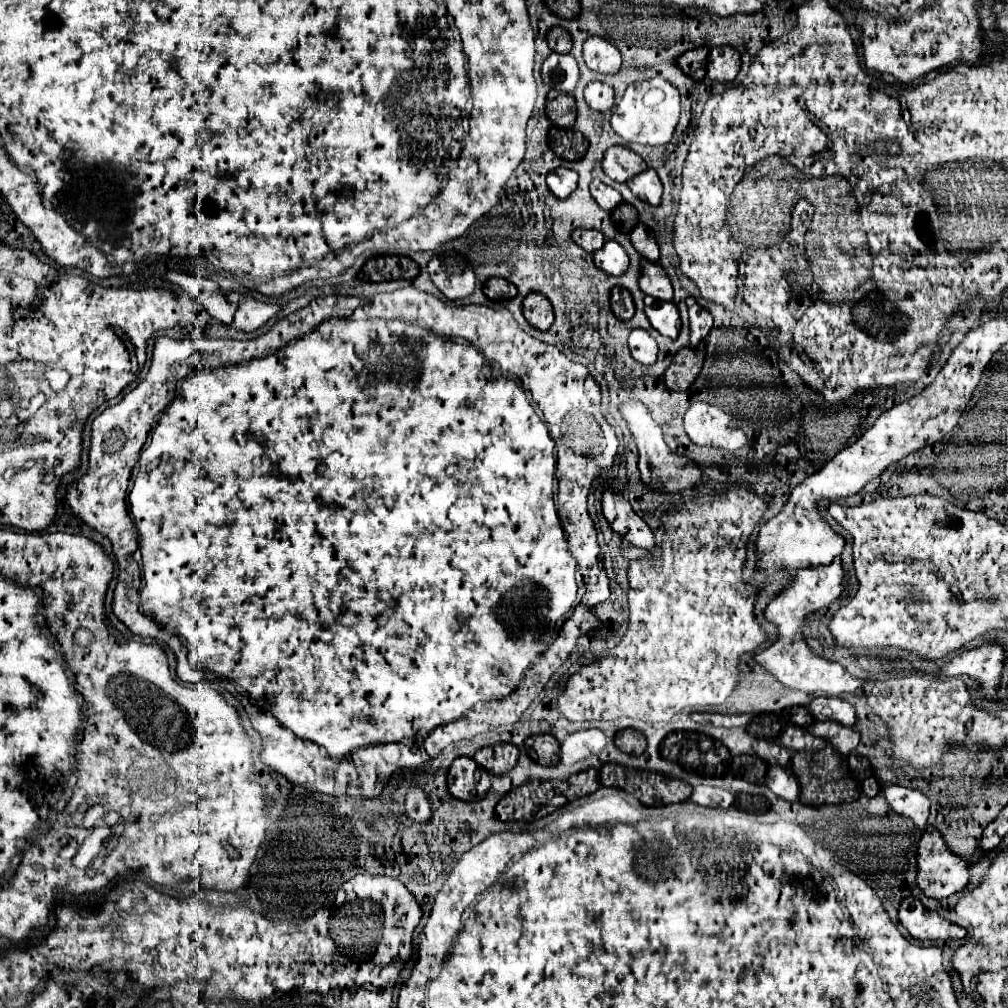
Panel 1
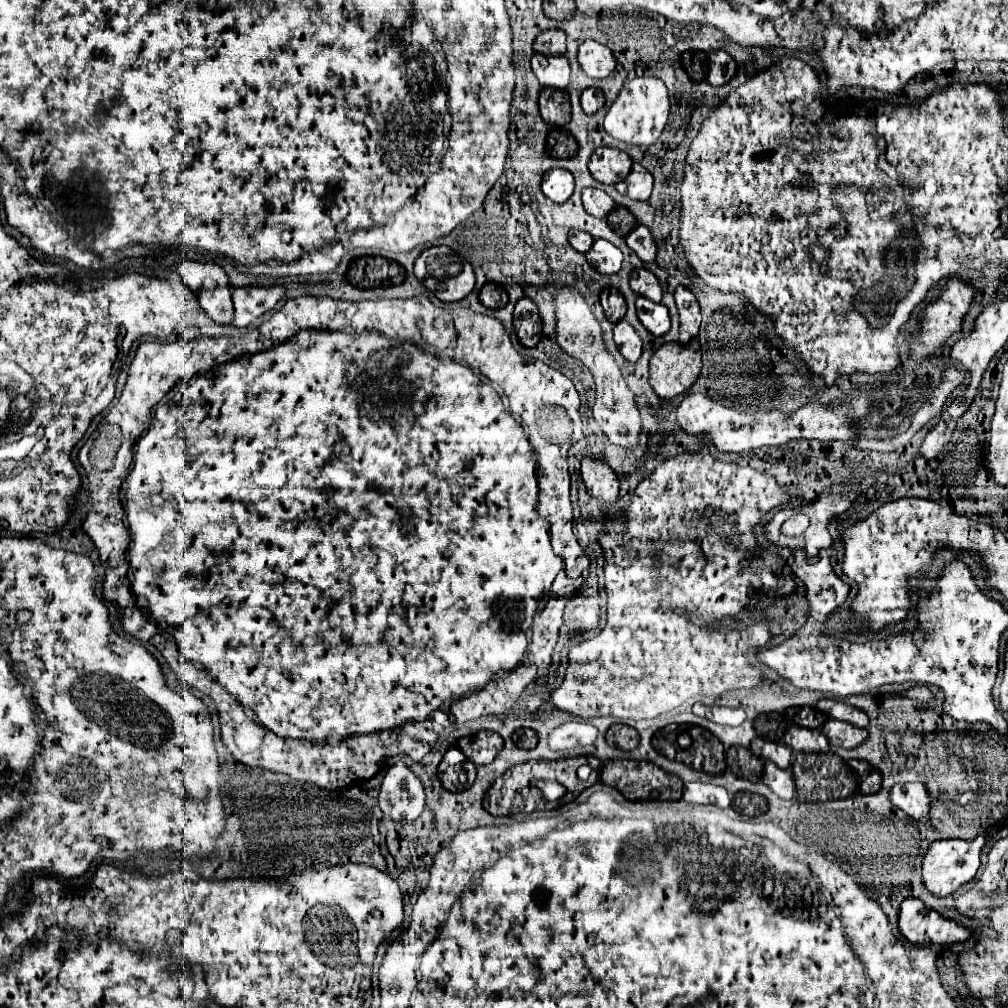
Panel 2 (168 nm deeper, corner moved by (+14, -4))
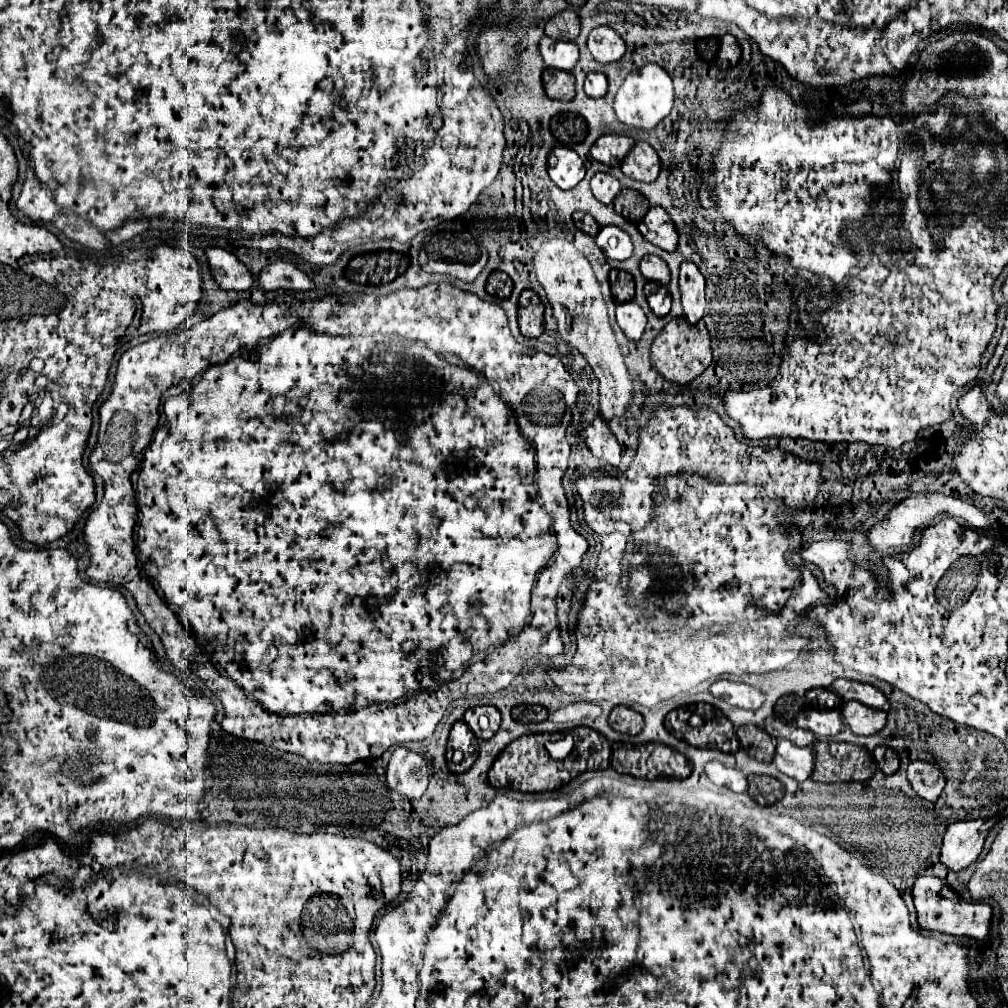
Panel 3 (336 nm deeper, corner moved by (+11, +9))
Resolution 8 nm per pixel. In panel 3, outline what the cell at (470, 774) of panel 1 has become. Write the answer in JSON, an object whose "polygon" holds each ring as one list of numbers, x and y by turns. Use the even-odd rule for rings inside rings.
{"polygon":[[456,721,450,739,448,739,448,749,446,749,446,763,452,773,464,773,468,771,478,757,478,745,476,737,464,725,464,721]]}

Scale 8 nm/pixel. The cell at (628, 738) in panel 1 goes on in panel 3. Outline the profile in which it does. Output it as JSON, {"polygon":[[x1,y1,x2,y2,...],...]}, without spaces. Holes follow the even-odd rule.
{"polygon":[[614,707,608,719,610,727,618,733,640,733,644,727,642,715,628,707]]}

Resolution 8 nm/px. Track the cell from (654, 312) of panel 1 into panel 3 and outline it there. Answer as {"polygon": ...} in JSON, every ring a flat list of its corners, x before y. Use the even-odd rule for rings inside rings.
{"polygon":[[648,281,644,287,644,293,646,293,648,305,656,317,666,317,670,313,670,293,664,285]]}

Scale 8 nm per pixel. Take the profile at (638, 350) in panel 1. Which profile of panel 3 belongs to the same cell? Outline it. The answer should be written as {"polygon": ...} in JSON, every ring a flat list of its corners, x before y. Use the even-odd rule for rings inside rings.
{"polygon":[[634,301,616,307,616,321,628,339,640,341,646,327,646,315]]}

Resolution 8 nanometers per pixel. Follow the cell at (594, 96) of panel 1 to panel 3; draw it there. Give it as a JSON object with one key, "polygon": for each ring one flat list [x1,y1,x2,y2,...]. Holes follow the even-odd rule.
{"polygon":[[590,73,586,77,586,83,584,83,584,91,588,97,604,97,606,91,608,91,608,79,604,73]]}

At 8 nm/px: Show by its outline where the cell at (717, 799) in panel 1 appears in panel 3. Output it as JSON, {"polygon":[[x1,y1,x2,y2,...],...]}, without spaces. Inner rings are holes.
{"polygon":[[710,761,706,767,704,767,704,773,708,775,708,779,714,783,714,785,720,785,720,787,728,787,730,791,736,791,736,793,742,793,748,789,748,783,746,783,746,775,740,773,738,769,732,769,732,767,726,767,718,761]]}

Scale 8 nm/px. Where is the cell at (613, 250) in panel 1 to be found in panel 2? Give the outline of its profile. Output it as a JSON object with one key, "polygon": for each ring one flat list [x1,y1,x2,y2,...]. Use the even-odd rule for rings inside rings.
{"polygon":[[595,240,585,256,595,270,601,270,601,274,617,274,621,270,623,254,615,244,607,240]]}

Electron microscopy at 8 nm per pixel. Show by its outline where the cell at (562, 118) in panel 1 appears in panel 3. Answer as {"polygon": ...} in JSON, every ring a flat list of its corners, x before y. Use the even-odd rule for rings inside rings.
{"polygon":[[544,69,542,73,544,89,550,99,556,101,572,101,574,97,574,75,558,69]]}

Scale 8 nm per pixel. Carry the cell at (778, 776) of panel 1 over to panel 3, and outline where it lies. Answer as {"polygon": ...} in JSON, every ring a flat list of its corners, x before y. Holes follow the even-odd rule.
{"polygon":[[786,739,778,741,774,755,774,765,778,767,778,771,786,773,796,781,806,781,812,773,812,763,814,763,812,747,796,747]]}

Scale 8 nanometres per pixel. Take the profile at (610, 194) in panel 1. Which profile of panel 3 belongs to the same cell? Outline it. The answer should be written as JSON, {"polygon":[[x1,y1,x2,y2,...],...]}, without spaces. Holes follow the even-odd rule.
{"polygon":[[594,173,592,179,590,179,590,185,592,185,594,197,604,205,612,203,614,197,618,195,618,191,620,191,618,179,612,177,610,173]]}

